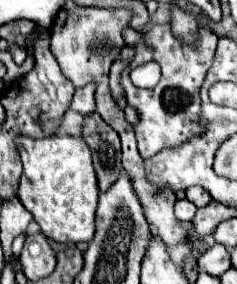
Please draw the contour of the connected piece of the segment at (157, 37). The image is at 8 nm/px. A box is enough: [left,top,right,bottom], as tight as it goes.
[121,24,217,158]

